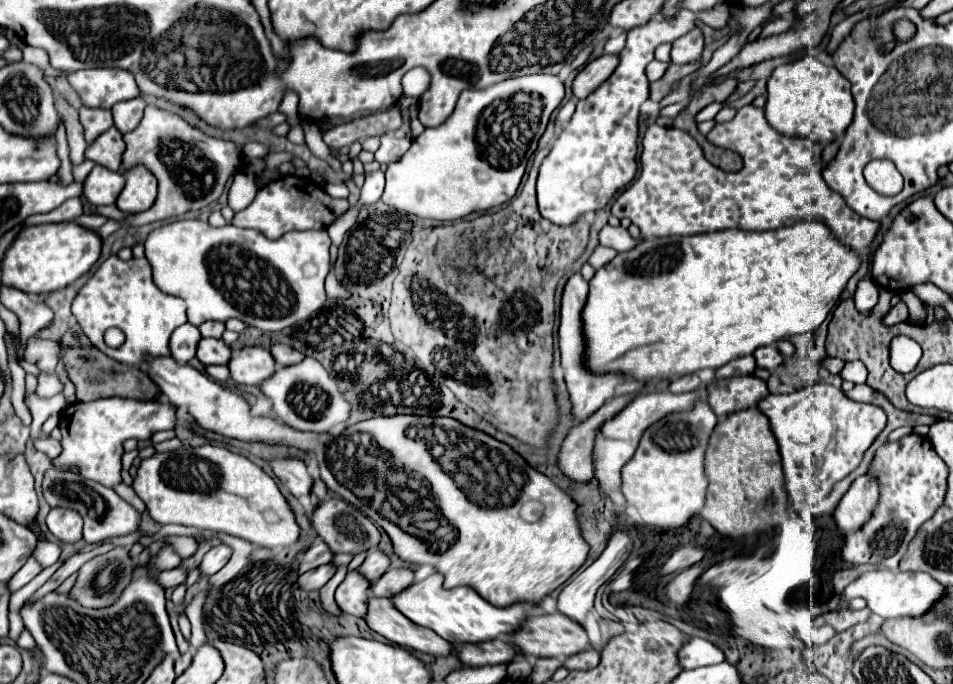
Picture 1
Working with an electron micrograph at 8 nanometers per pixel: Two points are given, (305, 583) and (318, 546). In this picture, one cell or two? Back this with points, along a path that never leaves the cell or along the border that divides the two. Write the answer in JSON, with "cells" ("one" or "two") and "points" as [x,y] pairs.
{"cells":"two","points":[[299,575],[304,574],[304,572],[308,572],[308,570],[314,570],[314,568],[318,568],[318,566],[323,566],[331,563]]}

